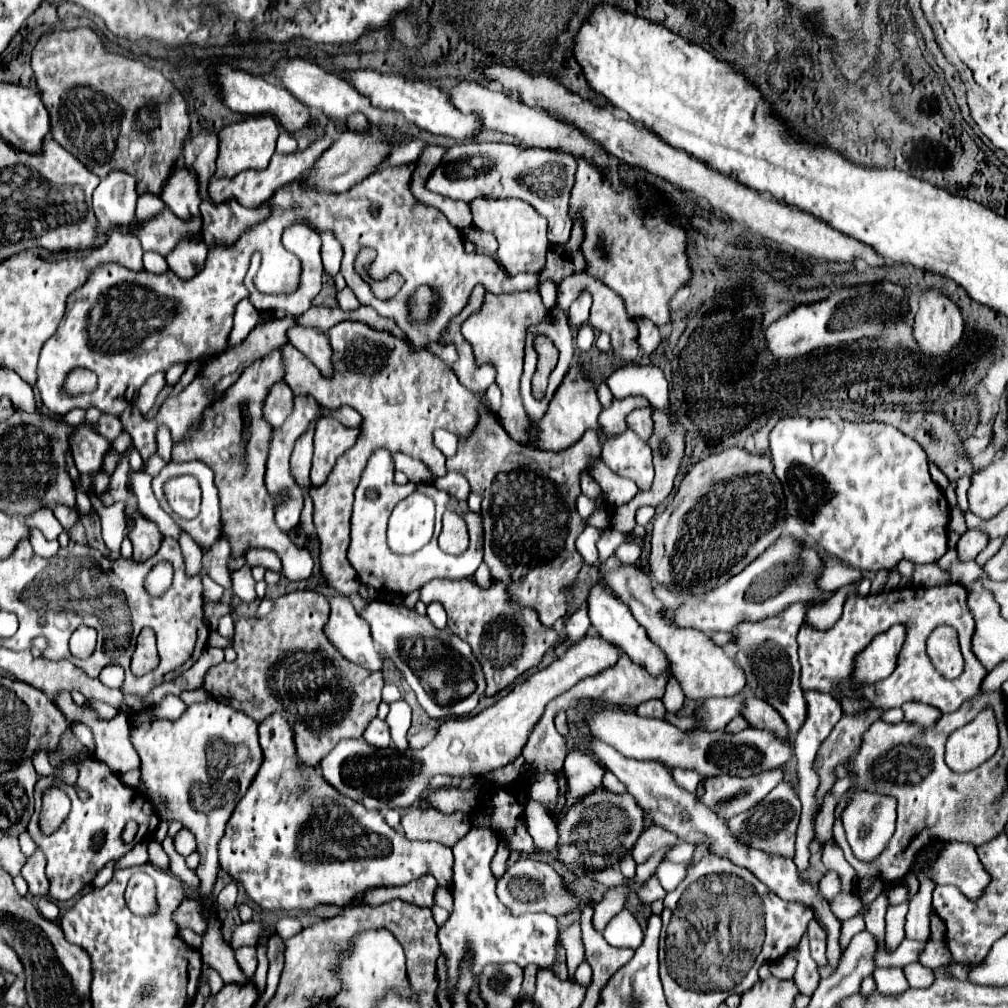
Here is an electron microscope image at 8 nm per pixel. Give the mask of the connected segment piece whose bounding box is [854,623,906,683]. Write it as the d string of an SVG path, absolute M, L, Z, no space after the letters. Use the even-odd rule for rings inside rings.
M892 625L886 633L874 637L874 641L858 655L858 673L854 673L858 683L876 683L894 671L894 661L898 659L900 647L906 637L906 625Z

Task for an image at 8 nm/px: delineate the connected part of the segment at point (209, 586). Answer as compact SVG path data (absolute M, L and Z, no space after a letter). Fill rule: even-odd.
M204 575L204 597L206 599L210 599L210 601L216 601L216 599L220 599L220 595L222 595L222 589L220 589L220 585L218 583L214 583L208 575Z

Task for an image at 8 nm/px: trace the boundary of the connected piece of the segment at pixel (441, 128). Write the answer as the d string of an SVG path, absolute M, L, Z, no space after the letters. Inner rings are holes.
M356 69L356 71L342 71L340 77L348 81L358 93L370 99L370 103L382 111L396 111L402 113L402 117L408 123L418 125L420 129L426 129L434 135L444 135L452 137L456 141L462 141L466 137L472 137L480 131L478 117L476 113L472 115L462 115L458 109L448 99L448 93L438 91L428 79L410 79L410 77L400 77L400 75L384 75L378 71L370 69Z

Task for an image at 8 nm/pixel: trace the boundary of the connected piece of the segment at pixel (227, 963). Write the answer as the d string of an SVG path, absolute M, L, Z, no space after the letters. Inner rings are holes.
M216 913L208 915L212 929L208 929L208 933L204 935L200 953L202 953L202 961L208 963L212 969L216 969L220 973L220 977L224 979L224 983L244 983L246 977L240 973L238 963L234 961L234 951L232 947L222 939L218 927L220 927L220 917Z

